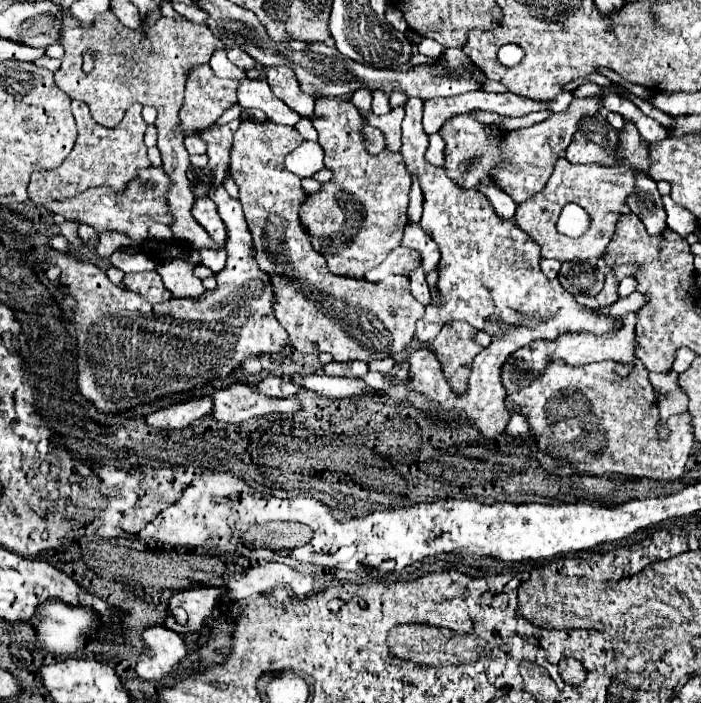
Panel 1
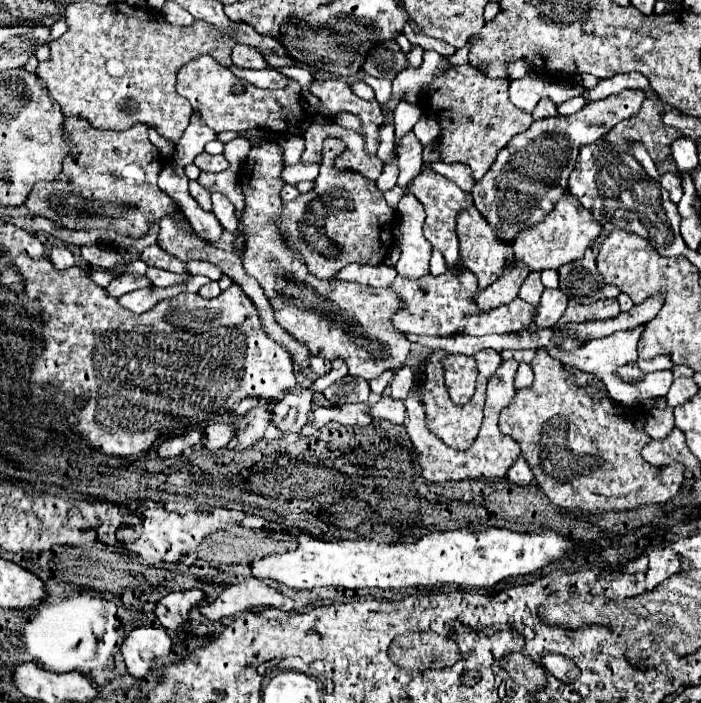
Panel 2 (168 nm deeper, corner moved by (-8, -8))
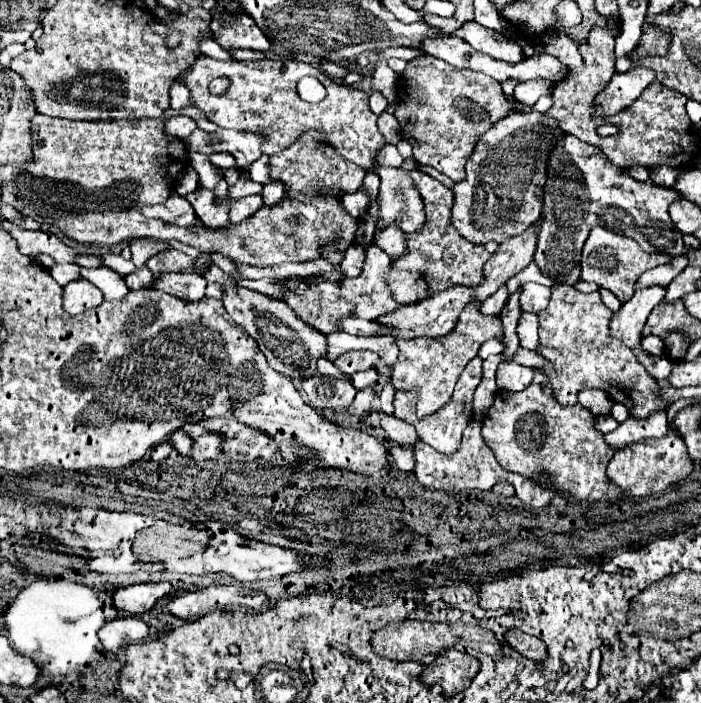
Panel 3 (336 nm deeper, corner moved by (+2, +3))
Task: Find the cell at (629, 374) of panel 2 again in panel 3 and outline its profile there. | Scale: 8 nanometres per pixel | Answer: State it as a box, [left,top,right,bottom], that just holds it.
[538,284,668,418]

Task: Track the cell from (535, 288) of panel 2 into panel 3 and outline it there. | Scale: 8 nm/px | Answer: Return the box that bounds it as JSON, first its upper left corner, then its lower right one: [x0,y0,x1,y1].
[482,370,624,508]

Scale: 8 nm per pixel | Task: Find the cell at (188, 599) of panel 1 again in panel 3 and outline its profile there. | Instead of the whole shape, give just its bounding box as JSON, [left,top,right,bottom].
[114,582,172,614]

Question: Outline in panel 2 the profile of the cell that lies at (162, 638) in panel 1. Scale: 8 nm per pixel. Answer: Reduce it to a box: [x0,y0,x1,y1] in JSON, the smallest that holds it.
[120,627,172,679]

